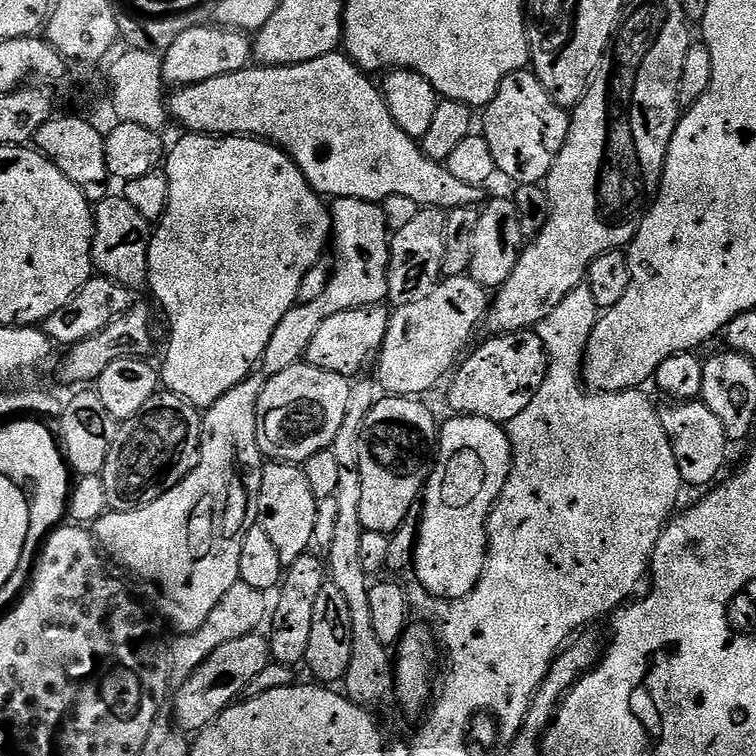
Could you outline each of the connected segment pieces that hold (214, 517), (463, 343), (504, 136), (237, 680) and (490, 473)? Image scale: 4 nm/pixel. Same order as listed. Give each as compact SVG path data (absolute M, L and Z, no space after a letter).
M335 198L331 201L332 240L336 244L334 255L334 271L332 280L322 290L322 298L309 304L300 304L291 308L278 322L274 334L270 334L270 342L266 342L264 356L258 365L259 374L253 374L234 386L218 402L214 402L203 413L200 421L200 461L195 470L178 486L174 486L162 498L150 502L150 506L142 506L129 512L113 512L111 510L96 519L94 535L96 543L113 561L117 560L124 568L129 568L136 576L149 580L154 587L160 588L160 596L164 601L160 608L164 616L183 634L198 630L214 606L222 602L222 594L230 590L240 579L238 562L242 559L242 542L246 542L246 534L260 520L258 510L258 494L262 490L262 474L266 457L258 446L258 398L264 389L265 378L274 374L282 374L282 370L290 370L290 366L301 363L308 355L310 338L318 334L318 326L326 322L334 314L342 314L346 310L354 310L371 304L384 304L388 298L388 263L390 262L390 229L384 217L383 207L379 203L358 198Z
M468 274L441 279L436 289L427 298L422 298L419 302L410 302L410 306L395 309L389 315L386 338L378 357L379 387L390 396L423 397L425 395L423 392L430 391L440 379L443 381L457 367L462 353L469 347L467 344L472 340L472 331L475 330L476 324L485 323L489 311L489 289L483 288Z
M521 70L506 74L506 78L502 78L502 86L498 86L498 94L494 94L487 108L483 109L482 116L484 116L482 135L486 138L486 142L490 142L490 154L494 154L497 173L501 177L509 176L516 186L547 181L548 171L554 166L566 142L572 121L569 109L558 106L558 102L554 102L554 98L546 94L546 86L538 82L535 72Z
M255 631L249 636L234 638L234 642L226 642L223 646L218 646L218 650L214 650L214 654L210 654L210 658L206 658L206 662L202 662L202 666L198 666L198 670L194 670L191 675L183 679L181 684L184 685L181 686L176 696L177 721L175 720L175 723L185 733L198 734L204 728L210 727L227 708L231 708L247 693L250 682L254 682L254 678L258 678L258 674L262 674L262 670L266 670L266 666L273 663L269 637L260 635L259 631Z
M459 414L451 417L453 420L443 421L442 427L438 432L438 447L436 450L436 462L432 466L432 473L428 479L428 484L424 488L422 497L422 508L424 513L418 519L418 531L416 533L416 555L414 557L414 576L420 581L421 586L430 595L445 600L460 600L470 590L478 586L478 582L484 573L484 567L488 561L488 515L492 513L492 508L496 505L496 500L502 494L502 490L508 481L508 475L512 473L512 444L508 441L508 433L501 425L495 424L493 420L478 418L477 416L462 416Z

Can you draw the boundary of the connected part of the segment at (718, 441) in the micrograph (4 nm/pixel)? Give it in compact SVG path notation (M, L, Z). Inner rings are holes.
M699 399L669 403L668 409L660 412L660 421L670 438L674 458L678 458L678 470L685 485L690 489L707 489L721 479L720 471L728 464L730 441L722 422Z

